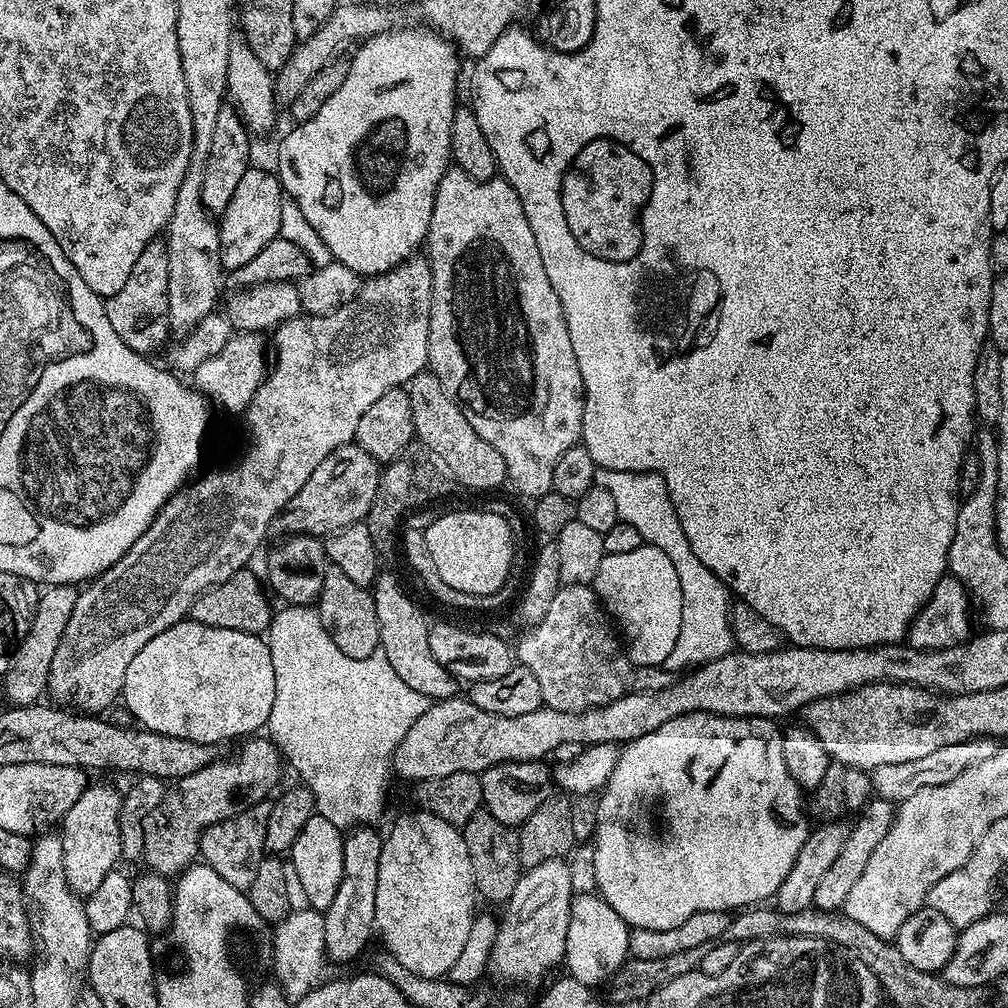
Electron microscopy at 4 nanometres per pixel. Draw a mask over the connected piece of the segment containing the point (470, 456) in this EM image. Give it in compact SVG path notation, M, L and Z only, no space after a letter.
M431 370L419 372L413 380L408 381L408 397L410 398L410 414L414 418L415 439L420 440L419 447L429 456L440 461L445 472L452 477L457 485L464 488L473 488L476 492L491 493L491 488L496 488L500 483L508 480L506 462L502 462L502 454L470 426L466 414L442 390L442 382Z

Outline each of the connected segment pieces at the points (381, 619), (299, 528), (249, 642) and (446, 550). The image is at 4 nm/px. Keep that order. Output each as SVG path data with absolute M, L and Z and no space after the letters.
M387 570L381 571L371 594L374 610L378 613L379 651L386 654L394 674L398 674L398 678L402 678L410 690L418 690L418 694L422 694L429 702L453 699L457 695L458 681L446 671L442 662L438 662L438 658L434 658L428 637L430 620L424 617L423 610L400 589L399 578Z
M354 442L326 454L326 458L322 458L322 462L318 462L318 470L314 470L314 474L310 474L306 486L302 486L302 490L298 490L298 494L294 494L292 503L277 516L274 525L277 537L318 536L327 538L346 526L361 523L367 517L370 506L374 502L381 471L381 465L377 460L370 458L370 454L366 454L366 450L362 450Z
M185 618L174 626L162 630L138 654L134 654L134 659L130 662L130 667L126 669L126 682L122 693L122 704L128 707L128 712L133 716L135 723L139 727L158 734L170 734L170 738L186 738L190 742L202 742L219 746L223 740L236 740L251 737L259 733L265 727L270 718L270 710L274 710L274 662L270 658L267 639L255 636L242 630L222 630L218 626L202 626L197 620Z
M464 508L461 512L444 510L423 529L423 534L424 546L446 586L462 590L462 594L488 596L506 582L514 551L514 533L506 518L480 508Z

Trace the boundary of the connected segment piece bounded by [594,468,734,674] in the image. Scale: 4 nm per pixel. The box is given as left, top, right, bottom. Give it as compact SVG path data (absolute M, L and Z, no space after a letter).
M597 468L594 485L602 490L610 490L614 503L618 505L620 520L634 526L646 544L662 550L678 573L678 583L682 585L681 629L678 630L674 648L670 650L670 658L666 658L663 667L676 674L722 658L733 651L732 627L728 621L730 593L711 570L698 562L694 550L690 550L690 542L686 542L686 534L682 534L682 522L678 522L678 514L664 477L655 472L619 472Z

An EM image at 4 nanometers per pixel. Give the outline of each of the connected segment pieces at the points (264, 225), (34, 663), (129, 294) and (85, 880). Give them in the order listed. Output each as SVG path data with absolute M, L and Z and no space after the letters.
M250 166L238 182L230 206L218 218L220 229L220 264L225 270L246 266L265 246L280 235L282 202L286 193L275 171Z
M49 584L40 592L30 630L26 638L22 638L13 655L11 666L2 676L4 696L9 705L24 708L28 704L37 703L43 697L40 695L48 692L50 665L54 663L58 642L62 642L62 634L70 622L70 614L74 614L74 602L78 602L79 597L80 592L74 584Z
M163 239L151 240L142 250L138 262L134 262L134 270L130 270L130 278L122 285L118 294L104 300L106 318L110 318L110 326L114 326L114 334L130 346L130 350L141 354L153 354L170 337L170 258L168 245Z
M96 784L84 792L70 806L64 816L58 835L62 842L62 866L66 868L66 882L77 896L86 898L98 890L102 878L110 874L121 863L122 842L120 841L121 793L115 792L108 784Z

